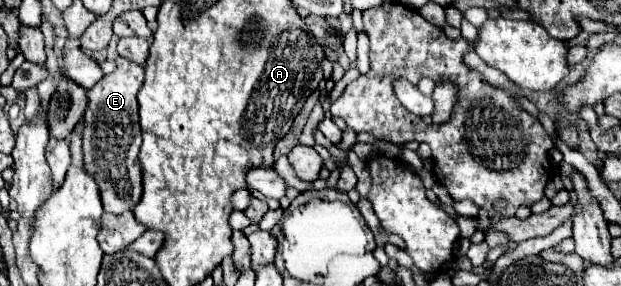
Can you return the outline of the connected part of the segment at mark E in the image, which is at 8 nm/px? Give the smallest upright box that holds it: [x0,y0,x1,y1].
[82,57,144,213]

